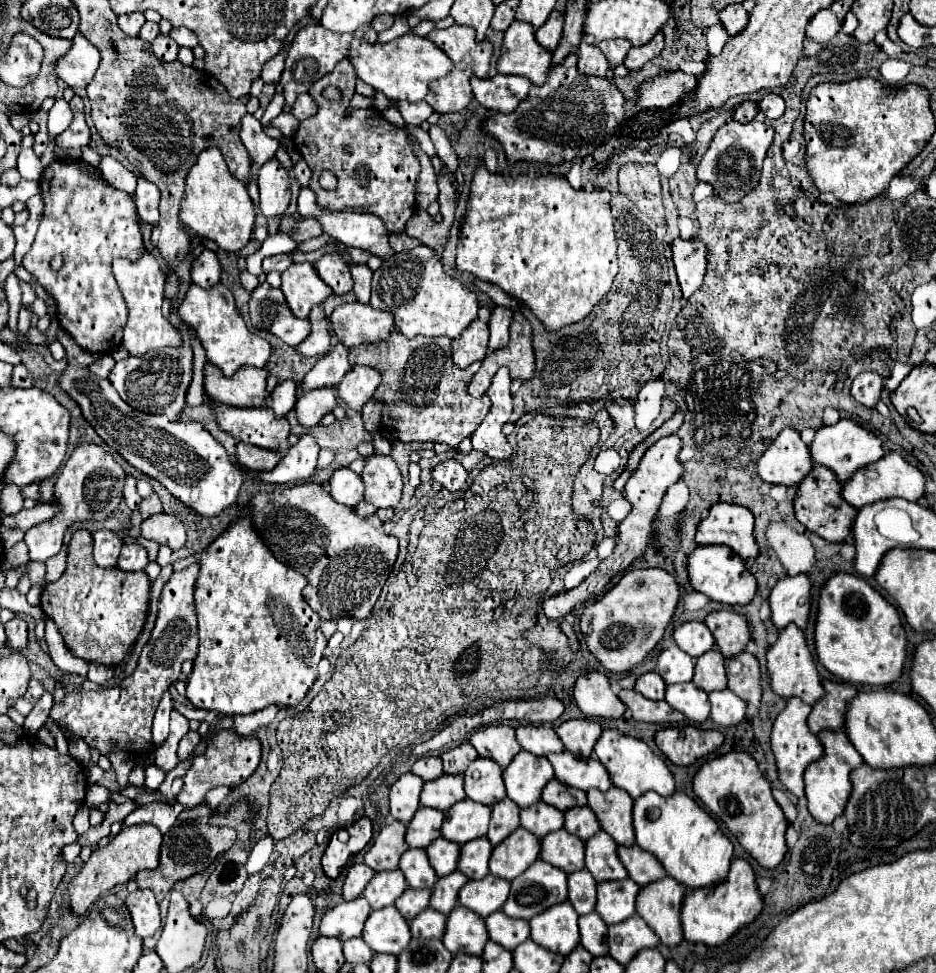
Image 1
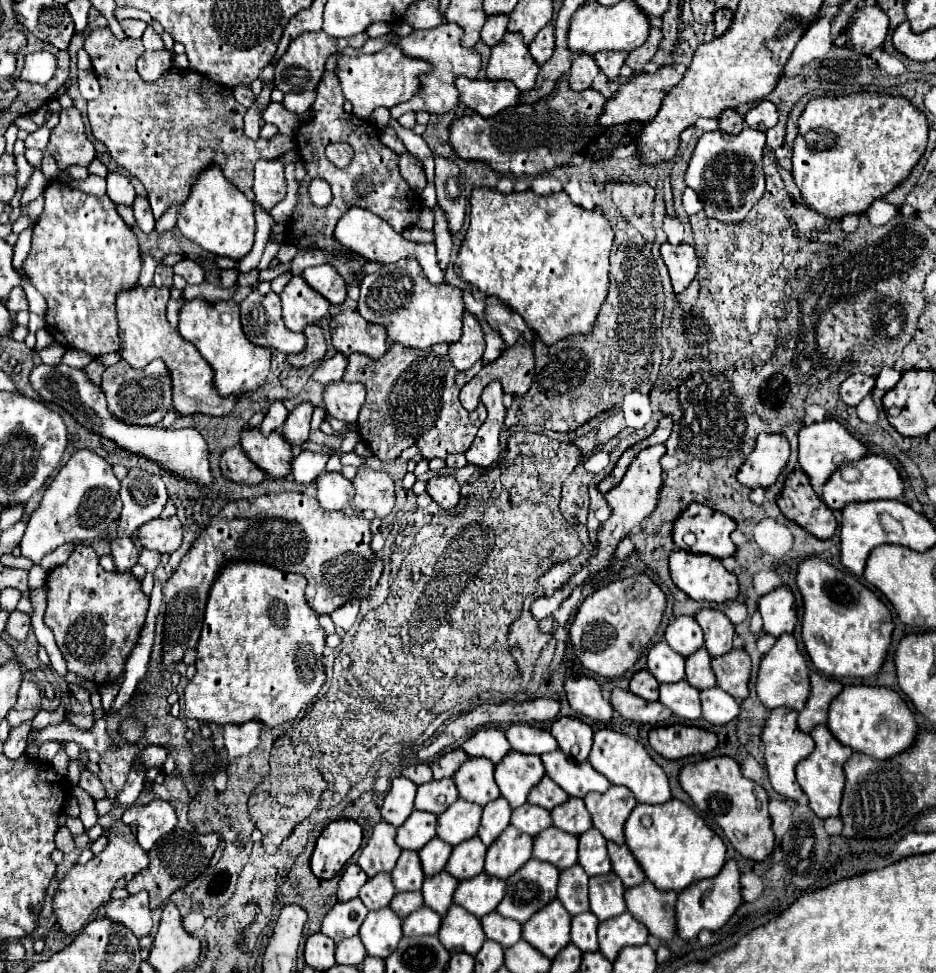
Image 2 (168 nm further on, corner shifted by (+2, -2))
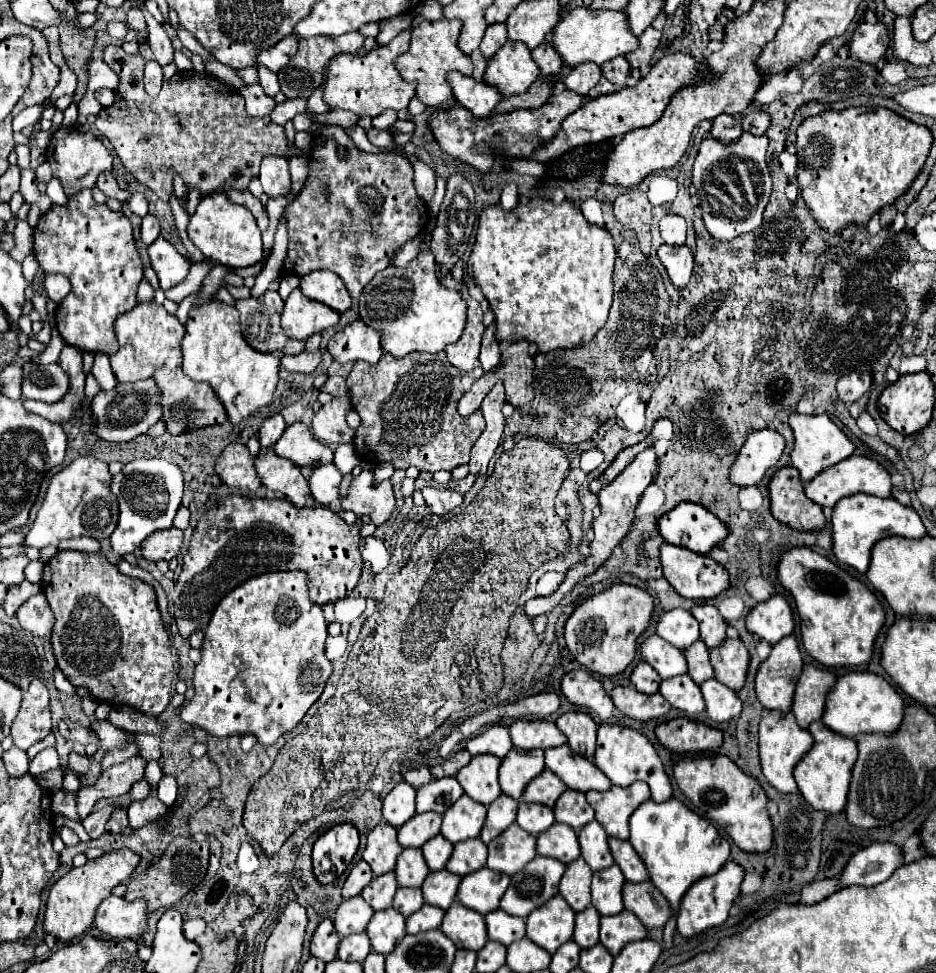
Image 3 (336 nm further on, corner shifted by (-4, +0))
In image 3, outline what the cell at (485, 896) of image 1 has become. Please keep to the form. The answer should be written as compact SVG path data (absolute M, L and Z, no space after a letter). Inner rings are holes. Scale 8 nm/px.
M480 868L472 874L466 874L458 886L458 900L480 914L496 910L502 894L510 884L510 876L494 872L490 868Z

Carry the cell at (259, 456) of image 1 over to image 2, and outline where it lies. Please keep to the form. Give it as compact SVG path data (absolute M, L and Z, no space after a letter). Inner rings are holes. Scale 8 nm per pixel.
M240 446L228 448L228 452L224 452L220 468L226 478L242 484L258 484L266 478L266 474L246 456L246 452Z

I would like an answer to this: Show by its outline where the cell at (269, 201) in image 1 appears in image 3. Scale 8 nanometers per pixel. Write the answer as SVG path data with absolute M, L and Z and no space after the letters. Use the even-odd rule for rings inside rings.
M266 156L260 166L260 182L268 198L286 196L290 192L288 160L282 156Z

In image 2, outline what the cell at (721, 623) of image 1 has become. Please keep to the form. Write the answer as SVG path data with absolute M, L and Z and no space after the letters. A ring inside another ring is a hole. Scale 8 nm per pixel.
M700 610L696 614L696 622L704 630L704 646L710 656L724 656L732 650L732 640L736 636L734 624L730 618L720 610Z

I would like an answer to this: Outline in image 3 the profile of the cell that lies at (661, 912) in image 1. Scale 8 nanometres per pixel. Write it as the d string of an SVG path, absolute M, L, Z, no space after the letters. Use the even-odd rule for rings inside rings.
M650 880L640 882L640 884L626 882L622 888L622 898L624 898L624 908L636 914L638 920L648 930L664 926L668 918L672 916L672 910L666 898Z

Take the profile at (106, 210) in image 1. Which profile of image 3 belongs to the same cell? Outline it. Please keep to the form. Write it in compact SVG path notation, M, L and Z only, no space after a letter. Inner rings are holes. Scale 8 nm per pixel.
M82 190L78 198L70 198L68 206L54 206L46 212L38 226L34 228L34 256L46 274L62 274L70 280L70 294L56 308L56 328L66 344L80 348L84 352L114 354L118 350L118 340L114 334L114 322L120 314L130 312L136 306L138 282L144 276L142 260L136 252L132 224L122 212L112 212L106 204L96 204L90 190Z

